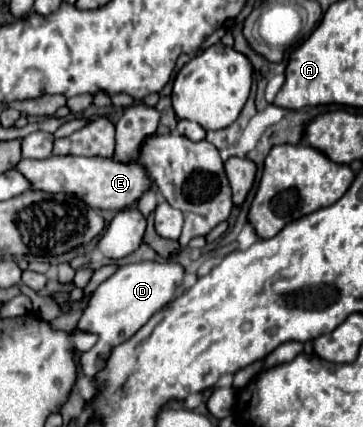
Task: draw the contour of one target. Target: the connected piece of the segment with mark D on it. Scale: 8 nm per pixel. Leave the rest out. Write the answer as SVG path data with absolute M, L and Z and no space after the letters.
M142 261L120 267L112 277L100 283L78 321L80 331L98 335L98 343L92 349L80 353L80 367L84 375L94 377L98 371L102 371L106 367L112 349L134 337L134 333L142 325L146 325L146 321L172 299L176 287L182 283L182 277L184 277L184 269L178 263Z

